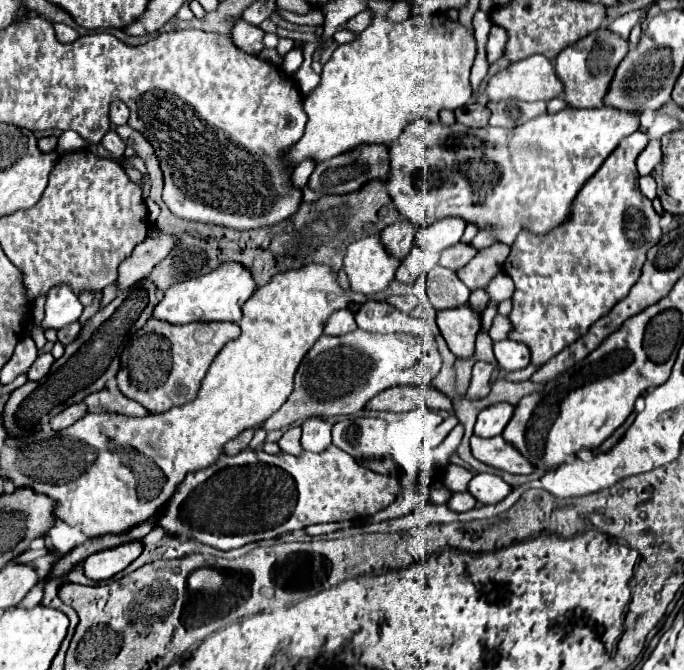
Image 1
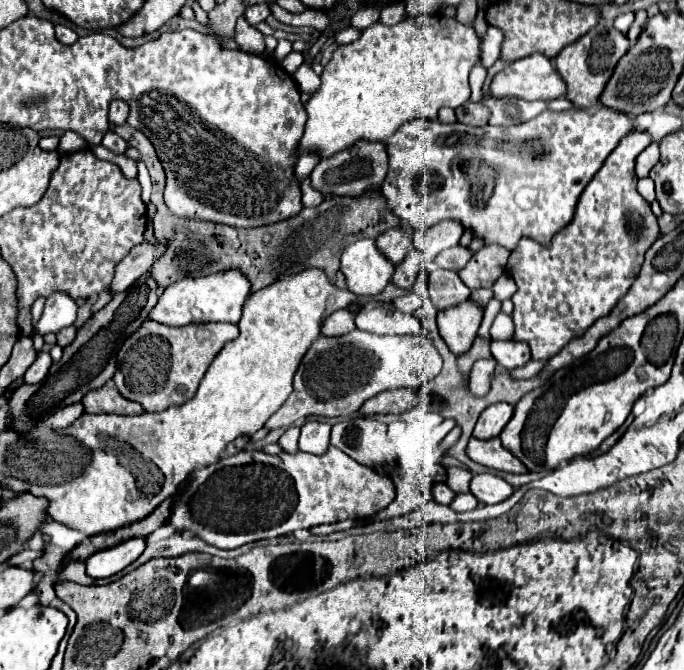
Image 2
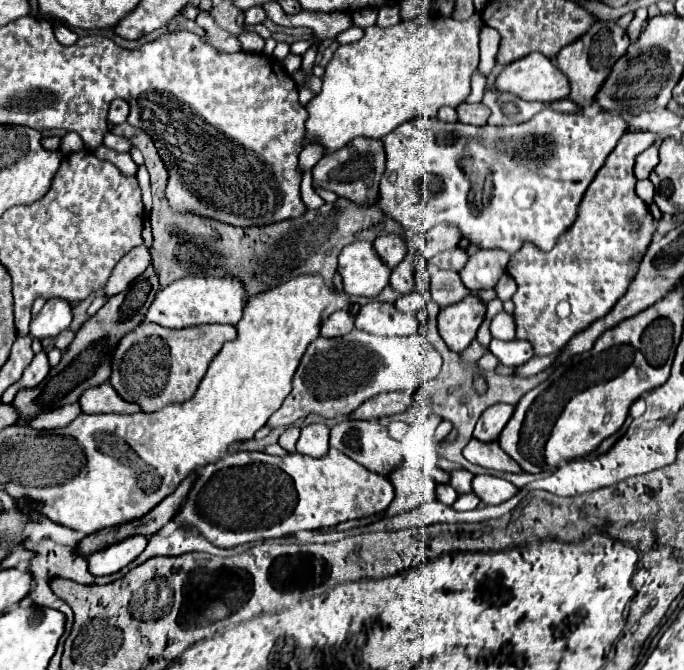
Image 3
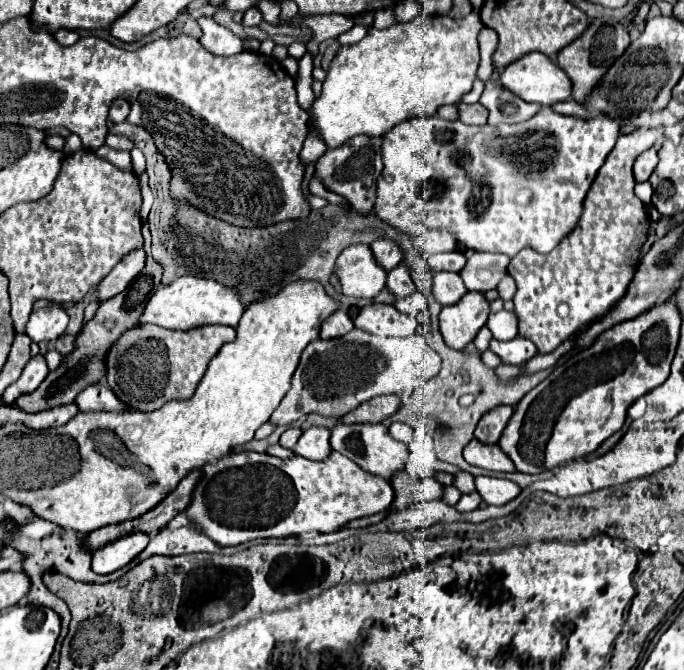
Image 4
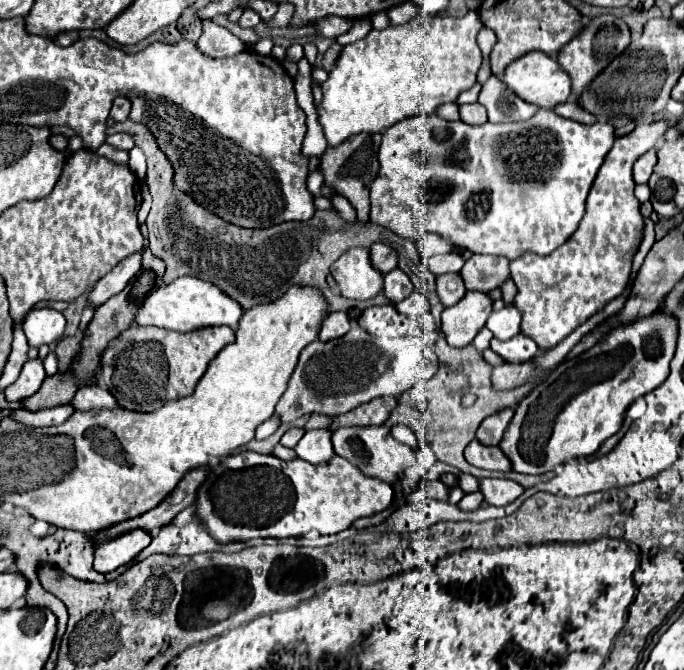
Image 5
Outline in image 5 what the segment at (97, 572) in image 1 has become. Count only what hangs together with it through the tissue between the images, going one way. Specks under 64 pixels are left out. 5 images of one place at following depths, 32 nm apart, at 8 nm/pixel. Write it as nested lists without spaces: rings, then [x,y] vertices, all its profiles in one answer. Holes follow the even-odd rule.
[[[134,530],[100,544],[94,552],[94,570],[102,574],[114,572],[116,568],[134,560],[134,556],[138,556],[150,544],[150,540],[152,538],[148,532]]]

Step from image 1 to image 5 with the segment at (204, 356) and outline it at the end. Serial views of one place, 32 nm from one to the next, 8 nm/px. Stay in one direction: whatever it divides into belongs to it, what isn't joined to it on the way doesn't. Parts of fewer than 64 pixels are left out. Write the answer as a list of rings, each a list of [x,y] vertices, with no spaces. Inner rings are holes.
[[[130,326],[102,354],[100,378],[122,408],[152,412],[168,400],[190,396],[204,376],[208,362],[230,342],[234,342],[234,330],[228,326],[208,326],[188,334],[152,326]]]

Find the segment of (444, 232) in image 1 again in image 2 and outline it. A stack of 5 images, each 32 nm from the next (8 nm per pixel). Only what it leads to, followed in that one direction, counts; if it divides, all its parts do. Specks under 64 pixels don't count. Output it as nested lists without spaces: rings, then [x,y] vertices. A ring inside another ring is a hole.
[[[444,220],[440,224],[434,224],[432,228],[428,228],[426,232],[416,232],[414,234],[414,246],[416,248],[424,248],[426,252],[442,252],[450,246],[456,246],[460,242],[464,228],[460,228],[460,224],[452,222],[452,220]]]

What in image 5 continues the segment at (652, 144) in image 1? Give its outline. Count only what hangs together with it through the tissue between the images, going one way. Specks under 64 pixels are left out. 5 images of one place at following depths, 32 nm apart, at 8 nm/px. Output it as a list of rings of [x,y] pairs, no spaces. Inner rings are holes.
[[[652,148],[652,150],[648,150],[644,156],[640,156],[638,160],[636,160],[636,164],[634,164],[634,182],[636,184],[644,184],[644,182],[648,182],[648,178],[650,178],[650,174],[652,174],[652,170],[654,170],[654,166],[656,166],[656,150]]]

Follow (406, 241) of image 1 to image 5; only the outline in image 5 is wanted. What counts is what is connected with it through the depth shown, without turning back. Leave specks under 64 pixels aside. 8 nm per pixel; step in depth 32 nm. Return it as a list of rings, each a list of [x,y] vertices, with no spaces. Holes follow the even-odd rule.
[[[372,244],[370,258],[372,258],[372,264],[384,274],[396,268],[396,252],[392,252],[388,244]]]

